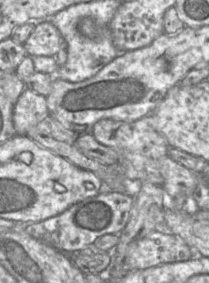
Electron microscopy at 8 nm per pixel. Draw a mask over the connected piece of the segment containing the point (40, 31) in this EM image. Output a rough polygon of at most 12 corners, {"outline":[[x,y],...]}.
{"outline":[[38,23],[23,44],[28,56],[55,56],[63,37]]}

